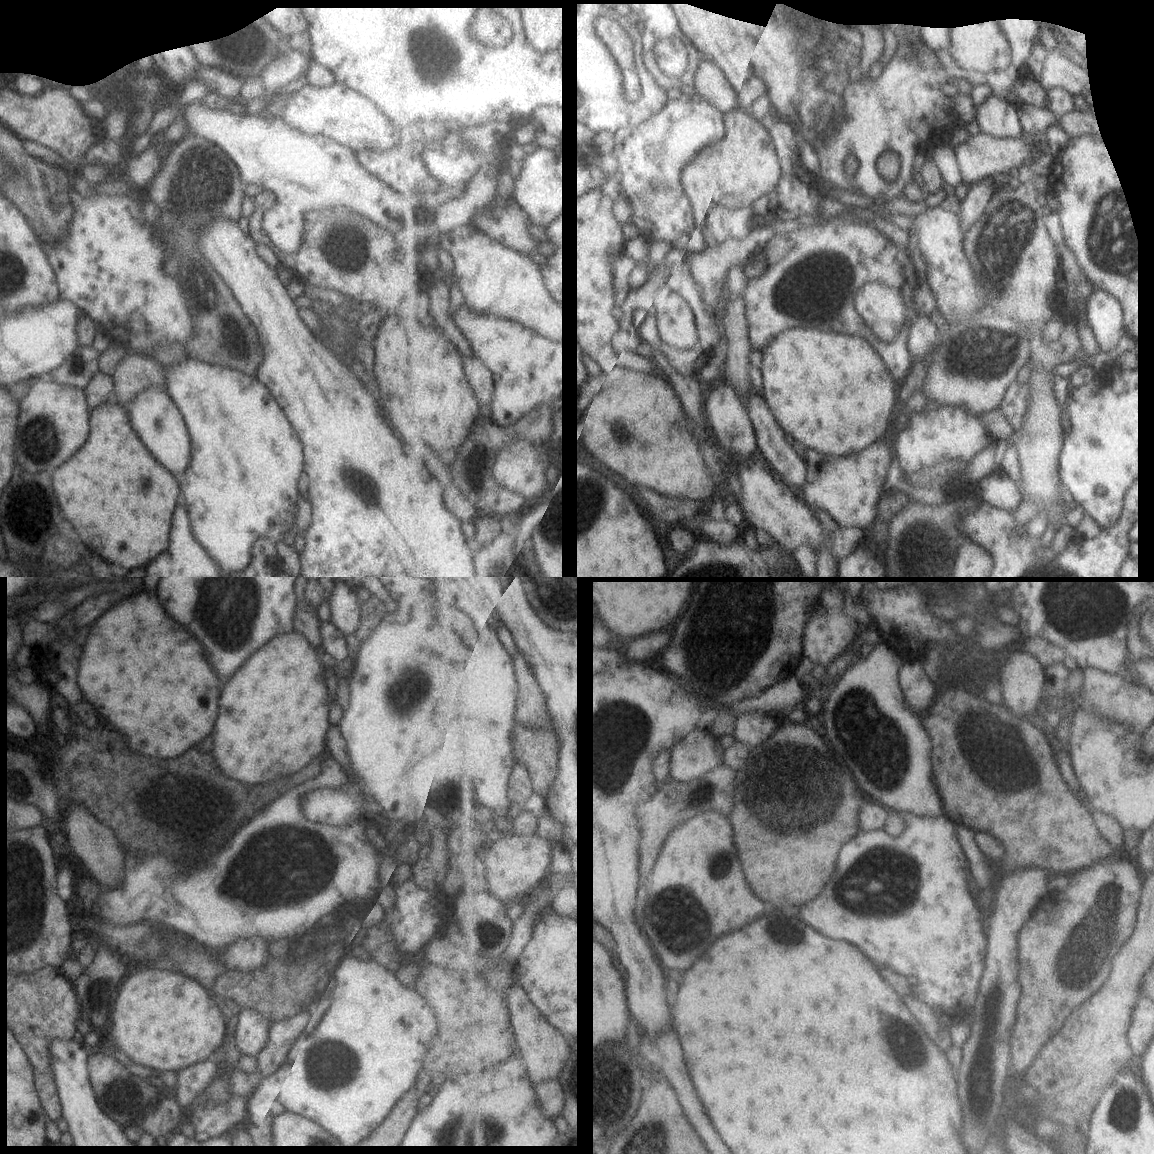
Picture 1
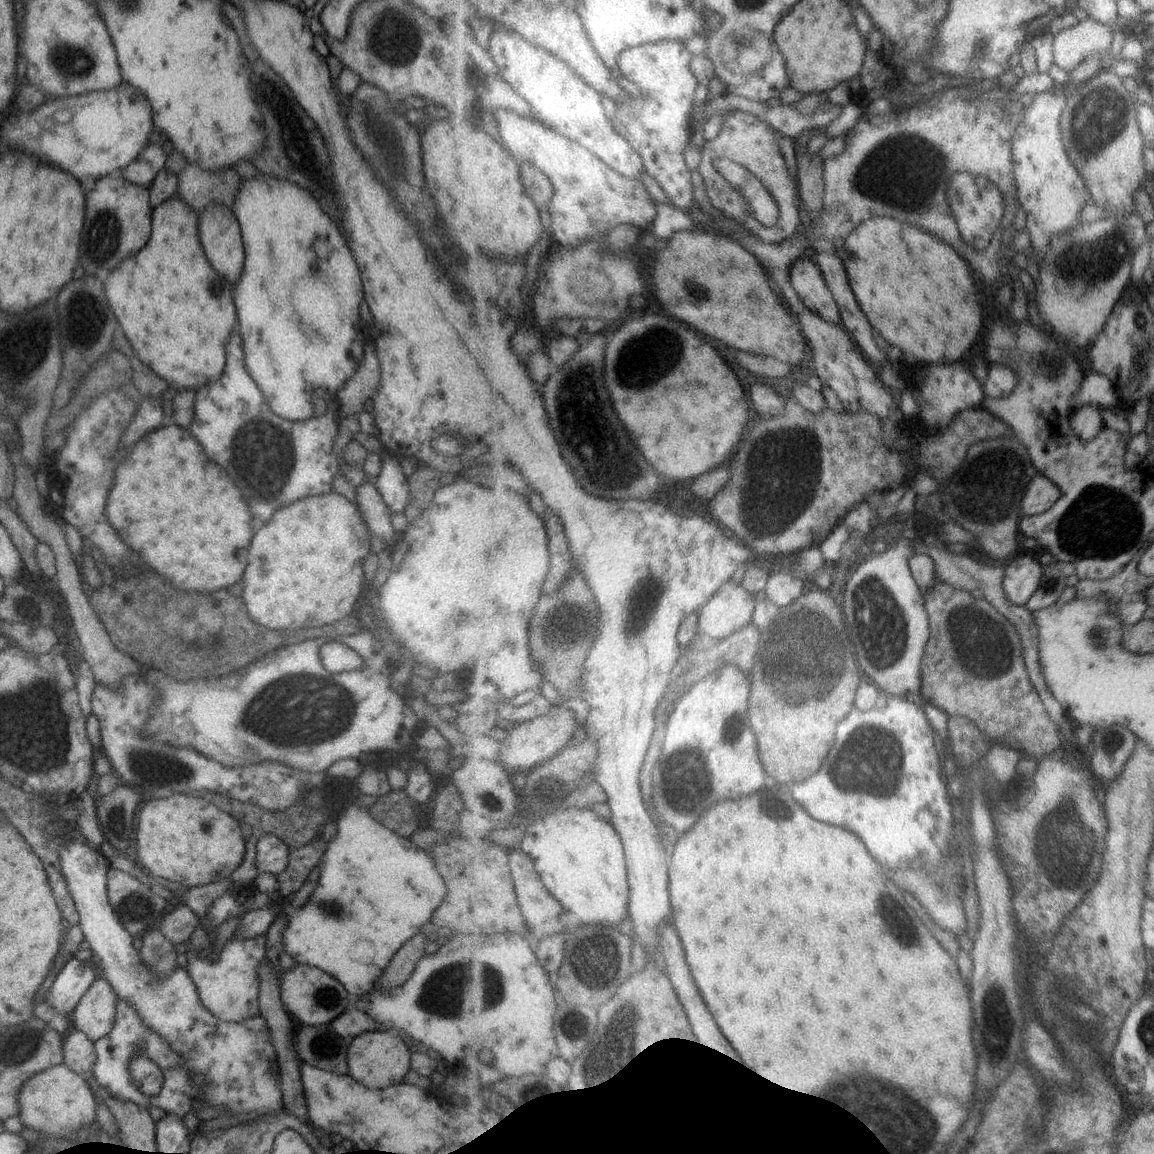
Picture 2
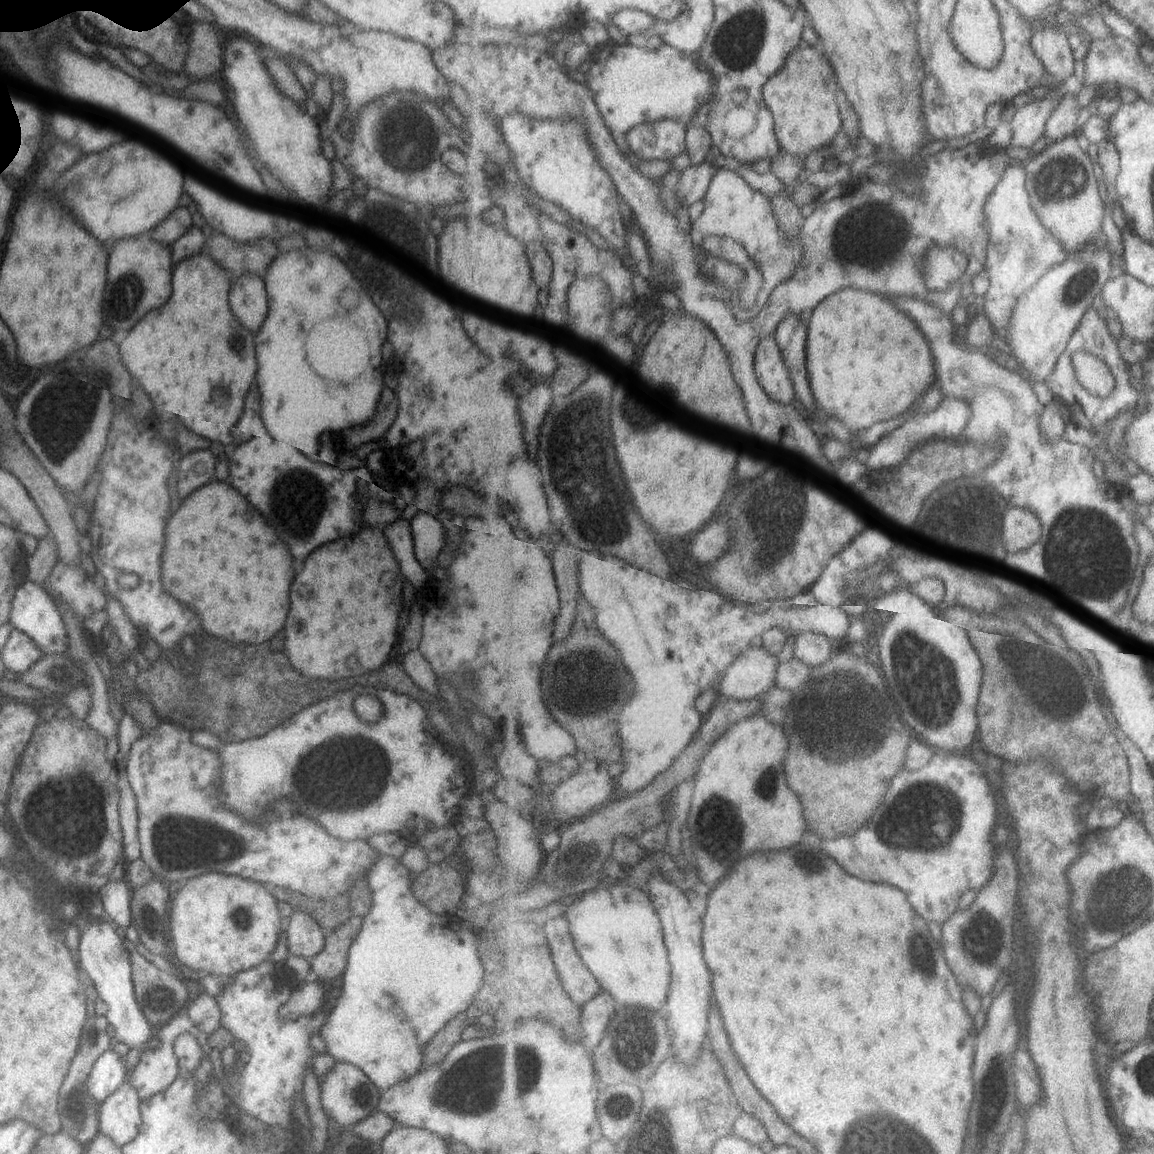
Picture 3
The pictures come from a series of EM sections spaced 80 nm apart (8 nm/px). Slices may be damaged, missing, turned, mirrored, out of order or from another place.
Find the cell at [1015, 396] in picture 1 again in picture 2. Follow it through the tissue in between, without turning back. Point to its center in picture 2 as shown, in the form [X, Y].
[1133, 329]

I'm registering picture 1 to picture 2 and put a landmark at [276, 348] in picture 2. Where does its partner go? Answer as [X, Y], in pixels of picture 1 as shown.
[220, 516]

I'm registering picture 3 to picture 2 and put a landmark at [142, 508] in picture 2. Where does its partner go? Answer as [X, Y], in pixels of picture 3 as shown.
[183, 568]

